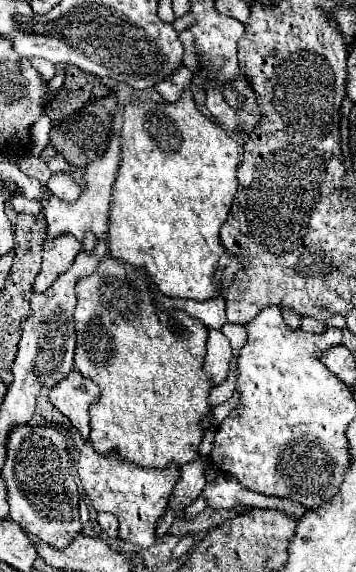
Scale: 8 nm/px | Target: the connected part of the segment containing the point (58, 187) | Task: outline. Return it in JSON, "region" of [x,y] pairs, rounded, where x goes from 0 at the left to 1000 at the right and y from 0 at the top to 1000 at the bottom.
{"region":[[[154,302],[138,313],[132,327],[138,327],[143,341],[154,341],[160,348],[188,351],[188,355],[211,355],[222,348],[222,341],[228,341],[228,330],[216,327],[211,313],[199,306],[188,306],[188,302]]]}

